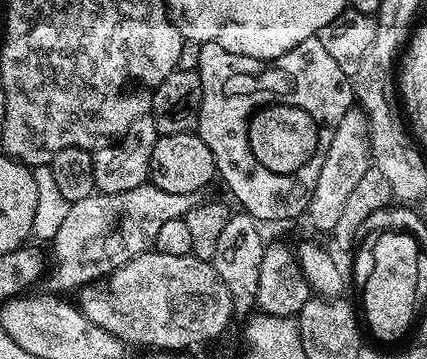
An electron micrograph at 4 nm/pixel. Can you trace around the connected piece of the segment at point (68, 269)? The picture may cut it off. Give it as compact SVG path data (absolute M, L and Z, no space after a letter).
M152 184L132 187L132 191L119 193L94 192L88 199L69 202L69 209L60 229L52 236L54 243L54 257L52 253L52 272L49 274L49 288L55 294L66 295L69 289L81 290L84 285L91 285L101 277L108 277L112 270L120 268L124 263L136 259L136 255L151 252L156 234L160 227L177 217L185 217L187 211L199 204L197 193L188 195L172 195L172 191L160 191L160 187Z

